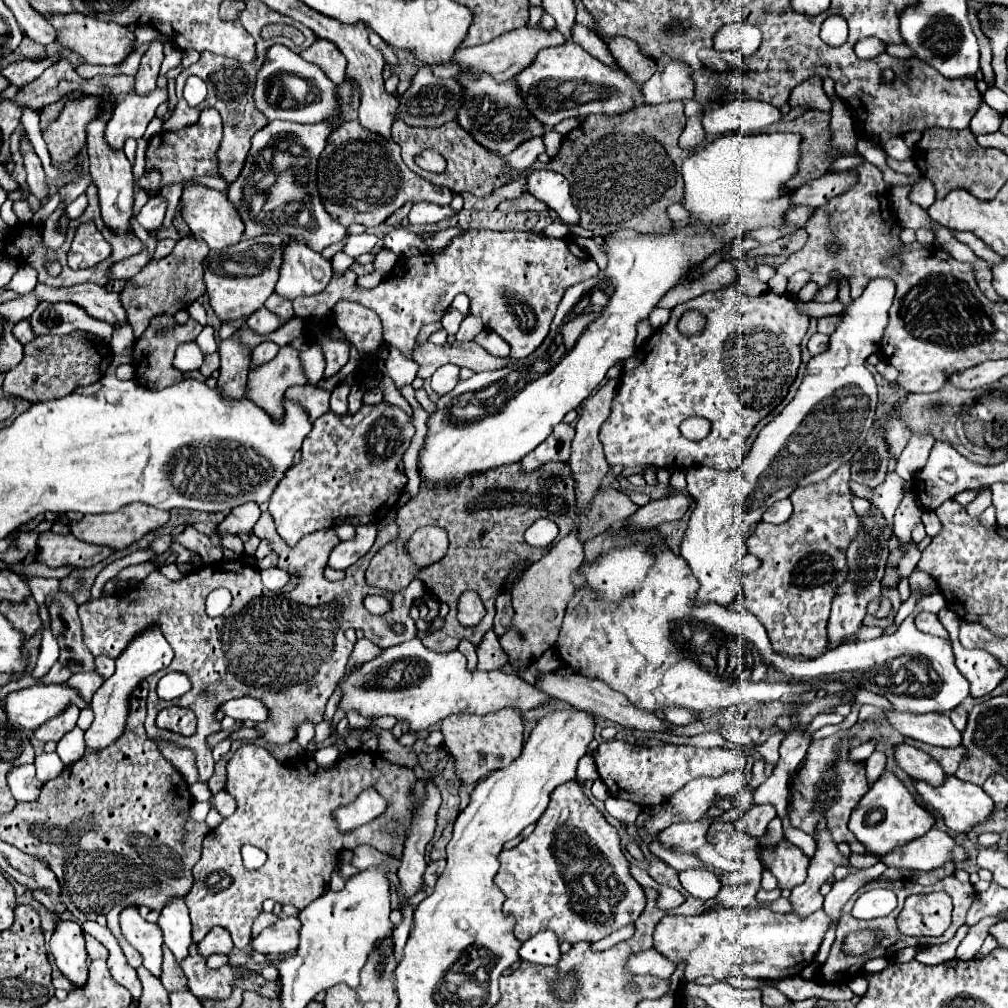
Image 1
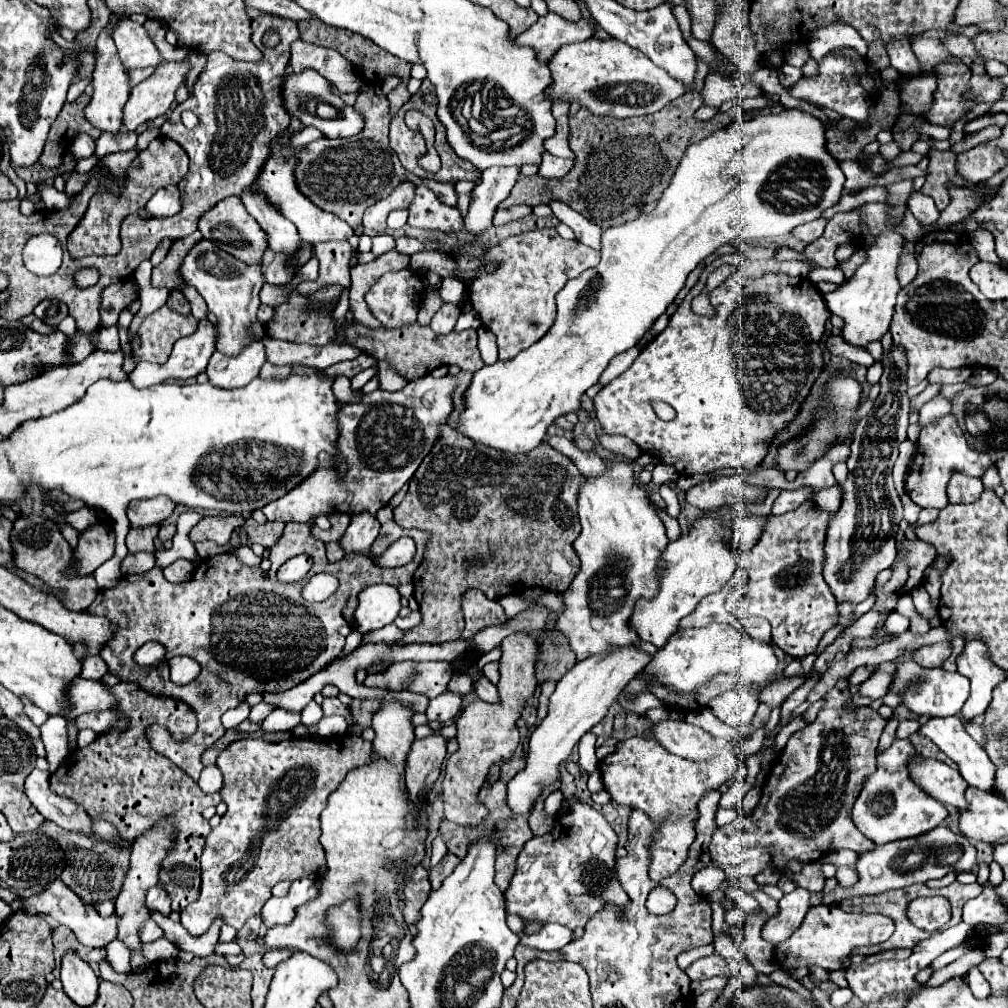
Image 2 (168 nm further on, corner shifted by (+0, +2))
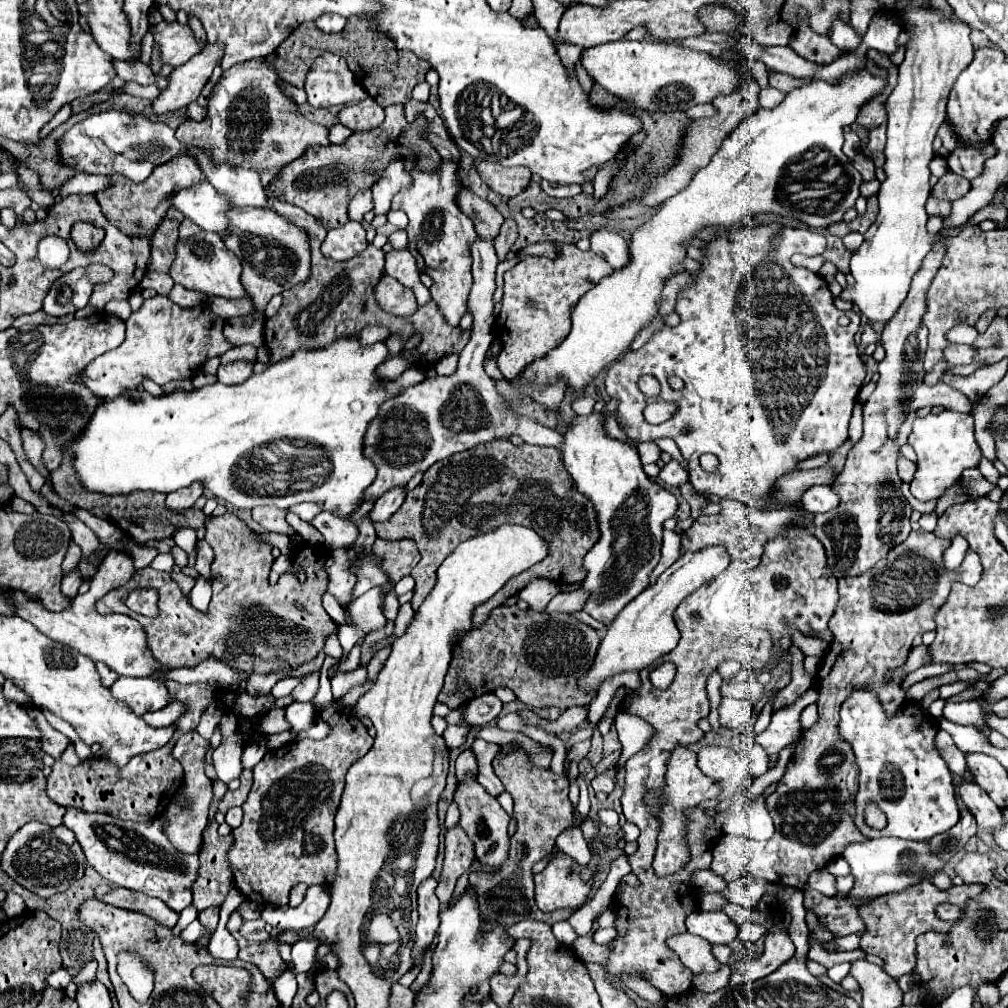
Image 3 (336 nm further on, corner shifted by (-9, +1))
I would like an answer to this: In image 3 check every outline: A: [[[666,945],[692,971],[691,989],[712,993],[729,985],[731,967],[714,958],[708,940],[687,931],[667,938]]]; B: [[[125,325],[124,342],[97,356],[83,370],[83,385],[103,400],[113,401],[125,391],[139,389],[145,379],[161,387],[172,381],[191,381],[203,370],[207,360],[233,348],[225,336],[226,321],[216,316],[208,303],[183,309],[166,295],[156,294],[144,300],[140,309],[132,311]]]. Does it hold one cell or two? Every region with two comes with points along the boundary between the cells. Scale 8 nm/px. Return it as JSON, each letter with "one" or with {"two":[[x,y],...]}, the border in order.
{"A":{"two":[[719,964],[714,970],[702,970],[699,973],[693,974]]},"B":"one"}

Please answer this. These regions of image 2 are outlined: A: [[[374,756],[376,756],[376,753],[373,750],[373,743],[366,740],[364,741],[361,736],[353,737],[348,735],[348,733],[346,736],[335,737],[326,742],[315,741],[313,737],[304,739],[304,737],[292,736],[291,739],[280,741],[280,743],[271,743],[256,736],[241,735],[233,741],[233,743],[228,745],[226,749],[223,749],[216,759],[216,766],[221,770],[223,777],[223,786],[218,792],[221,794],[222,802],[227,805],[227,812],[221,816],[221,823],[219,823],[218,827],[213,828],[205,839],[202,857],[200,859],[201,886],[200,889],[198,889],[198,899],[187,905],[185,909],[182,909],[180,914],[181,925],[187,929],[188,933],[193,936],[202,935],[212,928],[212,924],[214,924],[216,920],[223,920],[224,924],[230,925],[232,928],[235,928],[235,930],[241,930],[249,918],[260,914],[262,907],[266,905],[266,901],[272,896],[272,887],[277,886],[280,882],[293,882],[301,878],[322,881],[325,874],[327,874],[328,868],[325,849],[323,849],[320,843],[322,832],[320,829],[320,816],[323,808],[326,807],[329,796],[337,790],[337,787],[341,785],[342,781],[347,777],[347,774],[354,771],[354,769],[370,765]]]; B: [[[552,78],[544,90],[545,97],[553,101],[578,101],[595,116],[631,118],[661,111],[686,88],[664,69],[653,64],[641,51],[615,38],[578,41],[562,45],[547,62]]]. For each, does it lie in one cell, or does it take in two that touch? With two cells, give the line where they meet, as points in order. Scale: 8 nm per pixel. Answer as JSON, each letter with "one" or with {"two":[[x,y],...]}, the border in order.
{"A":"one","B":"one"}

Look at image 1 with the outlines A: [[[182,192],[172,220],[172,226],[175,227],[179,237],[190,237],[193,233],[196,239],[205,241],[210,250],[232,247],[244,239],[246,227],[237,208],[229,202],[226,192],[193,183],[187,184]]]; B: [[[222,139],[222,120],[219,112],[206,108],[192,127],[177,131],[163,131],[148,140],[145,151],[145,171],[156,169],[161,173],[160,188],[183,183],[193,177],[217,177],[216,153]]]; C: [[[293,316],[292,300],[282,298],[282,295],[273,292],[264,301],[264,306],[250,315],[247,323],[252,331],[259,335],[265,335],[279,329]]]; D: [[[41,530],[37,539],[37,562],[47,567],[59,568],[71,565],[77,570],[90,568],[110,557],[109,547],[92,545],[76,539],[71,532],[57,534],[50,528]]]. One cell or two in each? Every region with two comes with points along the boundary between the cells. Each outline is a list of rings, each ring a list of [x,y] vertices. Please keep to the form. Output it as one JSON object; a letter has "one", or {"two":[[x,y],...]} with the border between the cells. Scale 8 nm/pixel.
{"A":{"two":[[181,202],[181,217],[192,232]]},"B":"one","C":{"two":[[264,306],[275,312],[286,320]]},"D":"one"}

